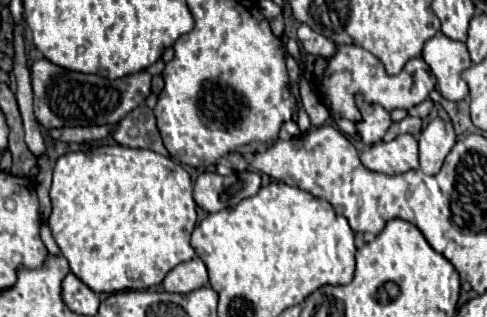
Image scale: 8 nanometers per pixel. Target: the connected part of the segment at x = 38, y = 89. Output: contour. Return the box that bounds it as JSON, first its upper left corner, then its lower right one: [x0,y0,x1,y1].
[31,60,151,128]

